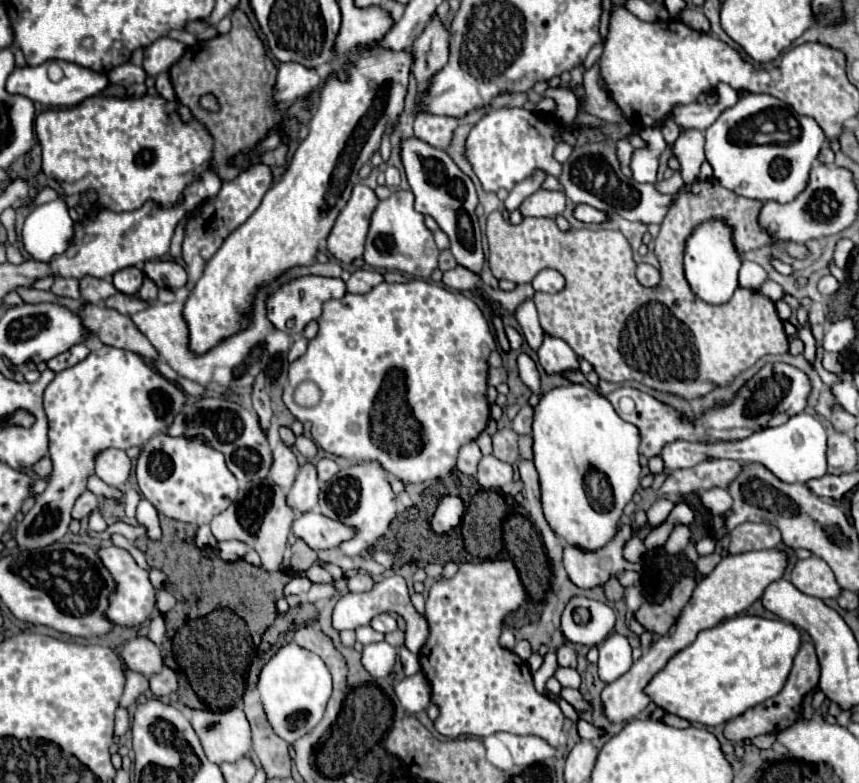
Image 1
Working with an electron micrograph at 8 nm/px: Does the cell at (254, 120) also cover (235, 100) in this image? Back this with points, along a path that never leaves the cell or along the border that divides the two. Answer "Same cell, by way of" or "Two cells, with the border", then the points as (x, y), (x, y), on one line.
Same cell, by way of (248, 106)

